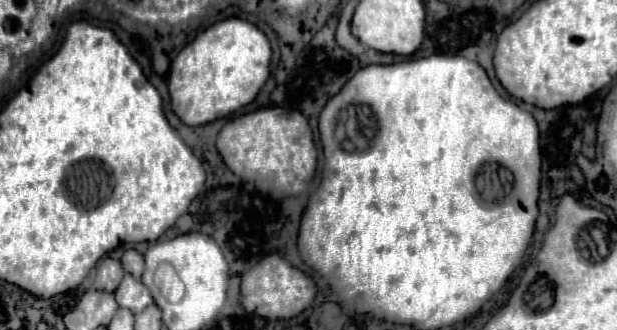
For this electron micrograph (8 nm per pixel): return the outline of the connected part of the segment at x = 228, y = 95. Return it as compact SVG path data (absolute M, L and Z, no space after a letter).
M228 18L210 26L170 66L168 90L174 114L188 126L202 126L250 104L268 78L272 50L268 38L240 18Z

